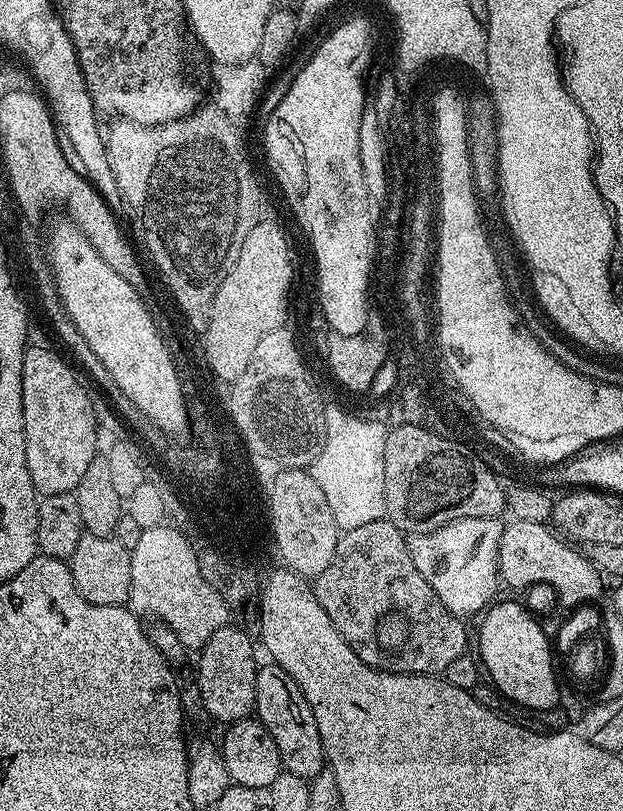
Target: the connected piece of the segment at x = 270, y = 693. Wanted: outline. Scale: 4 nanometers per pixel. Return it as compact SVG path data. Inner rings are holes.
M271 662L265 664L265 668L263 665L256 670L255 715L278 746L281 769L310 782L326 768L324 743L318 734L314 710L310 710L310 702L306 702L298 682L294 682L286 670Z

